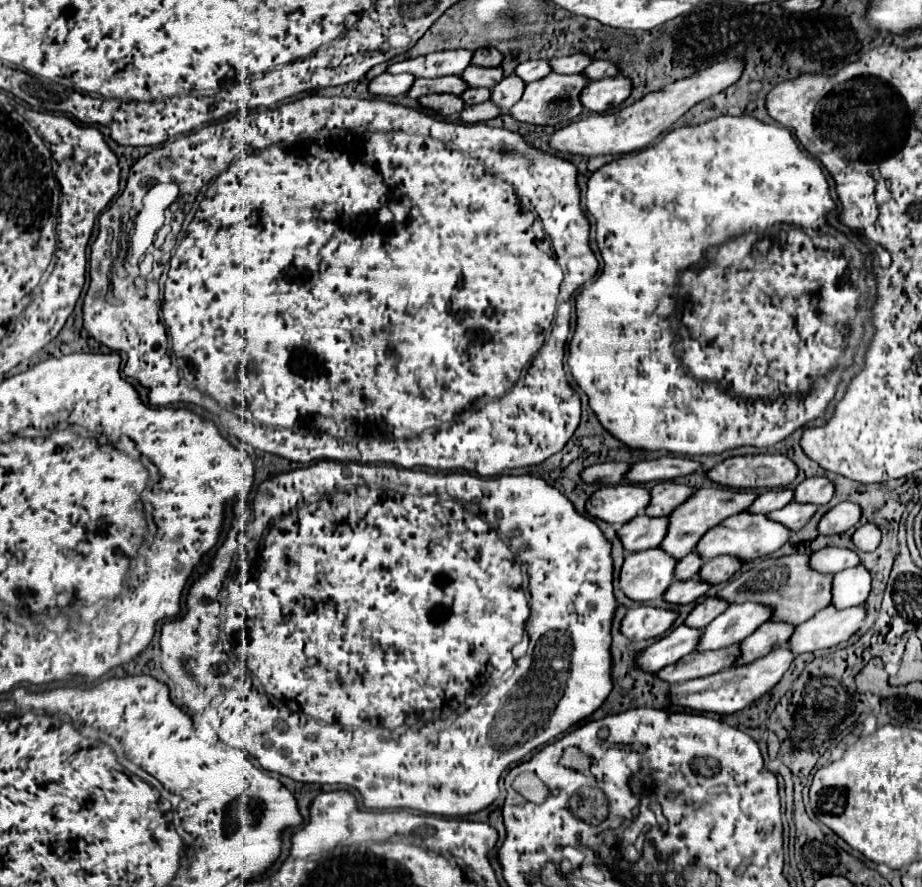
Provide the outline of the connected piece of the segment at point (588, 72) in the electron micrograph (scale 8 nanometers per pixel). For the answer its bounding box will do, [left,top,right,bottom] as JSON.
[581,60,615,82]

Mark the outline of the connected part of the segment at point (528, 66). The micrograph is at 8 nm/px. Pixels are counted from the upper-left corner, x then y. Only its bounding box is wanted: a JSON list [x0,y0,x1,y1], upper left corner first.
[515,60,551,84]

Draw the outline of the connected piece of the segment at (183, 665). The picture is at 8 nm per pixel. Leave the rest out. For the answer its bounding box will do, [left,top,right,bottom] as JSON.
[161,462,615,816]

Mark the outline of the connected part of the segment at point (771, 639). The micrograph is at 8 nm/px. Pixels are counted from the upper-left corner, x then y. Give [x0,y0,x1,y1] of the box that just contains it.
[735,622,795,666]

